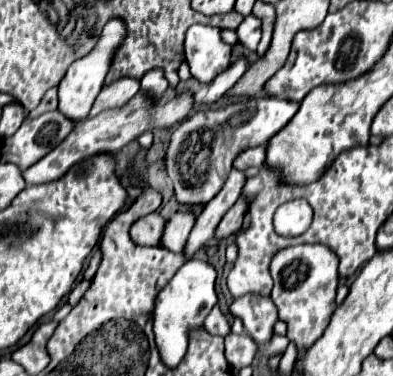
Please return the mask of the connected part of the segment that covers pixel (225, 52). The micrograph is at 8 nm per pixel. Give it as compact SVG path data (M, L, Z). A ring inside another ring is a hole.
M193 24L187 30L185 36L185 62L189 64L191 76L203 84L211 84L215 76L225 72L231 66L231 46L221 40L221 32L213 26L203 26L203 24Z

